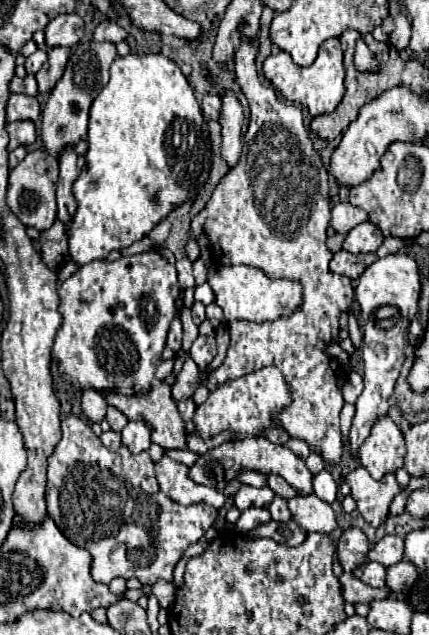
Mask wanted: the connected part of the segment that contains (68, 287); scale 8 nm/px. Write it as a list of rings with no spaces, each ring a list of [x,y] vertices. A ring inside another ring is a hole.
[[[156,250],[136,256],[122,256],[114,262],[94,260],[78,268],[74,276],[58,288],[62,326],[56,334],[52,354],[58,360],[58,372],[82,390],[114,388],[114,392],[144,392],[154,384],[154,372],[162,362],[166,334],[176,312],[178,280],[176,268]]]

